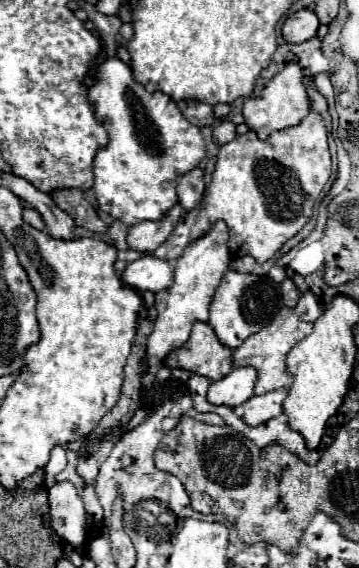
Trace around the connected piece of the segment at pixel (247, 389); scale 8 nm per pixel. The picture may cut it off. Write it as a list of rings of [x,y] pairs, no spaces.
[[[233,368],[221,382],[211,382],[207,400],[211,404],[235,408],[253,396],[255,380],[257,380],[255,368]]]

